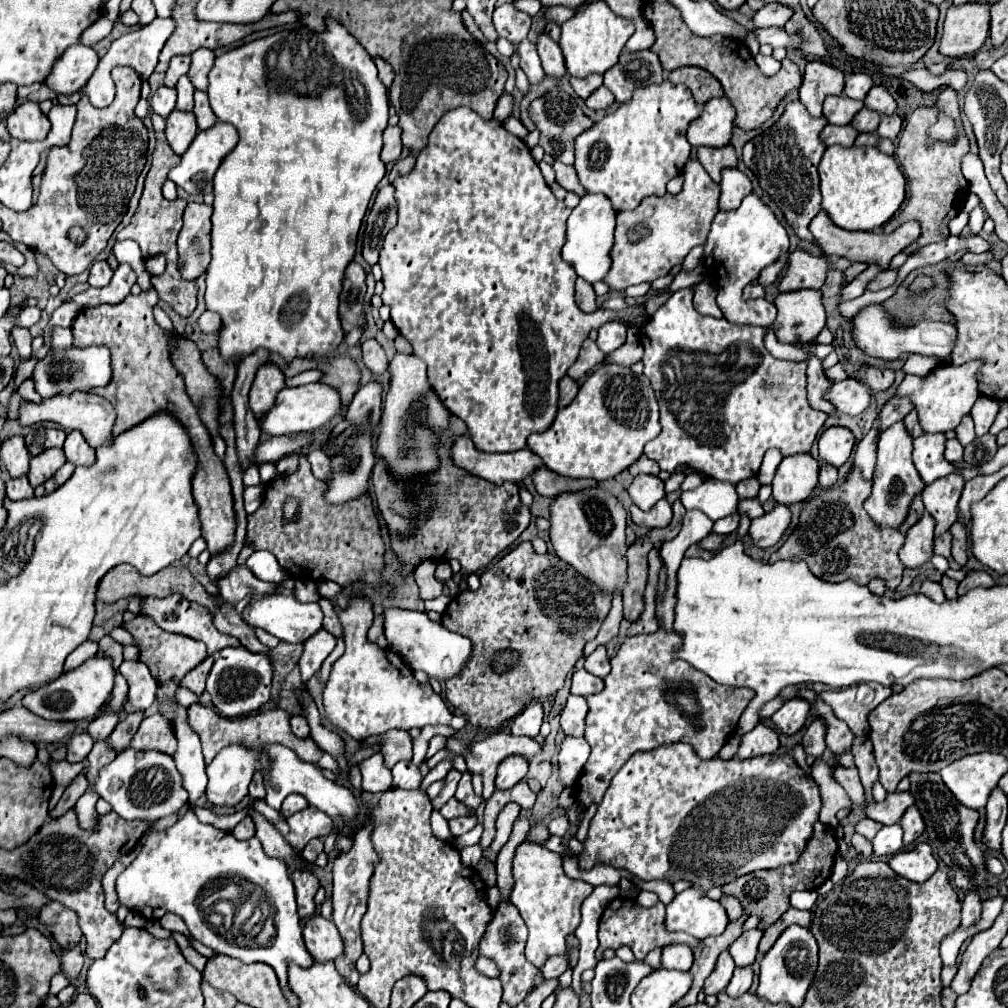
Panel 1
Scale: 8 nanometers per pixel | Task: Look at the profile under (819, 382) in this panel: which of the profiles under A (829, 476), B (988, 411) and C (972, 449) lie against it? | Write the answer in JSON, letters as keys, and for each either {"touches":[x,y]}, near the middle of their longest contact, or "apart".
{"A":"apart","B":"apart","C":"apart"}

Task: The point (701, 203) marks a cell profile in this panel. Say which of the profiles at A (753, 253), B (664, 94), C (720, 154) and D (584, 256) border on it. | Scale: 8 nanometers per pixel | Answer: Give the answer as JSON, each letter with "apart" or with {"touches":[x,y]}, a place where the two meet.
{"A":{"touches":[710,227]},"B":{"touches":[640,202]},"C":{"touches":[706,171]},"D":{"touches":[612,247]}}

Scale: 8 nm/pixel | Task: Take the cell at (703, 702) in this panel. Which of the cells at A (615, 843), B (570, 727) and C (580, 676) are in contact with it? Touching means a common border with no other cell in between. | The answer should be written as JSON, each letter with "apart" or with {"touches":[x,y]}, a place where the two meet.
{"A":{"touches":[652,749]},"B":{"touches":[586,715]},"C":{"touches":[600,691]}}

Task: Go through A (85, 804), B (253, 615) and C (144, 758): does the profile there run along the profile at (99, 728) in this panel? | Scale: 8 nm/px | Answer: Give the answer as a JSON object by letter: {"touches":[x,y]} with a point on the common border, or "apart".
{"A":"apart","B":"apart","C":"apart"}

